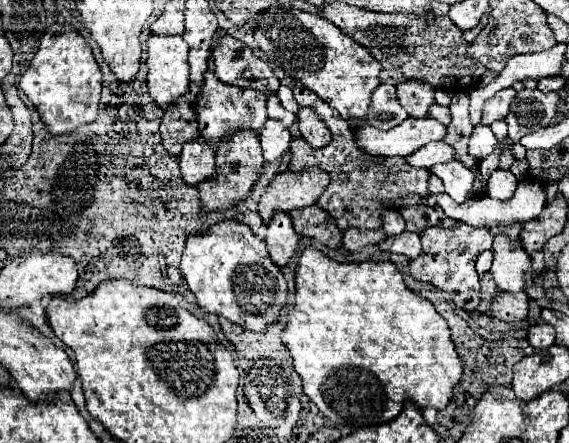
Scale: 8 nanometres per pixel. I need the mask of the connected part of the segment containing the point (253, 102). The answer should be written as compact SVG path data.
M206 71L206 81L202 83L202 91L198 93L198 103L194 107L196 111L196 119L198 119L198 127L200 127L200 135L206 139L206 143L216 149L222 139L226 139L232 129L236 127L252 127L254 131L260 131L264 121L268 119L266 115L266 95L262 95L260 91L250 91L250 89L240 89L228 83L222 83L216 73Z

